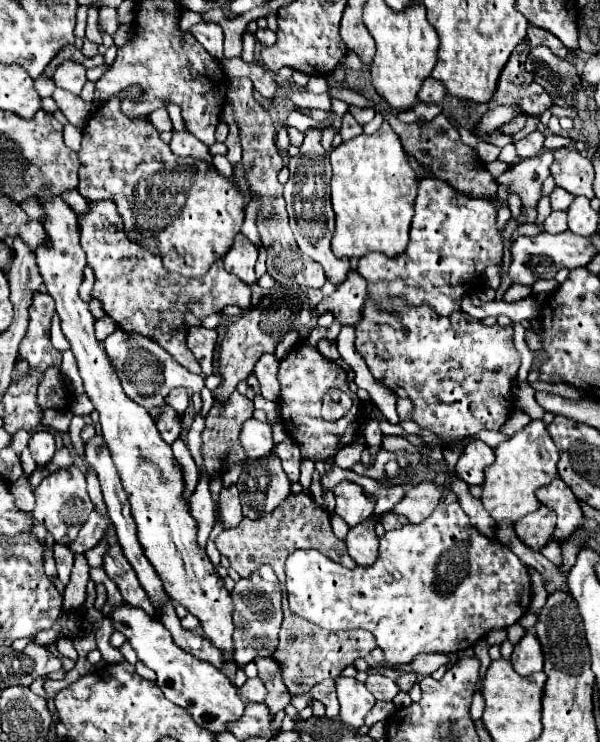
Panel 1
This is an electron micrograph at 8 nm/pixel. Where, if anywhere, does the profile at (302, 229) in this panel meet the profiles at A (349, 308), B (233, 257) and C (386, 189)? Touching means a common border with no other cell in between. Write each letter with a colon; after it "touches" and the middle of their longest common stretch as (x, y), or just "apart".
A: touches (344, 279)
B: apart
C: touches (333, 212)

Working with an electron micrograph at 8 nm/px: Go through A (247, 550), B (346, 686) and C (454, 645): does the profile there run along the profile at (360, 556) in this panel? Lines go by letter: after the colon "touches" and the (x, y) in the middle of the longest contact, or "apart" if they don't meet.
A: touches (348, 553)
B: apart
C: touches (376, 557)

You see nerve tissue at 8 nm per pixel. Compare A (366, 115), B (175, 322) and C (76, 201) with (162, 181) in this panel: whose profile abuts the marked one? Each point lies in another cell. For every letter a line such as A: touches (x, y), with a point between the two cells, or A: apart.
A: apart
B: touches (162, 261)
C: touches (82, 195)

